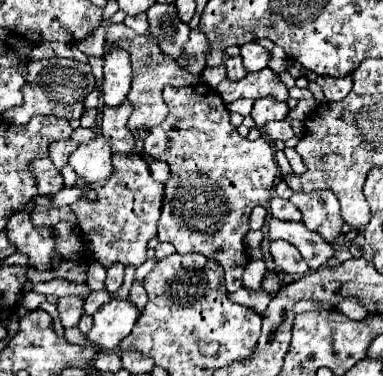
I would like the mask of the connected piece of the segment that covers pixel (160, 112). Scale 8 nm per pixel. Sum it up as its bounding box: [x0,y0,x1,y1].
[105,24,199,134]

